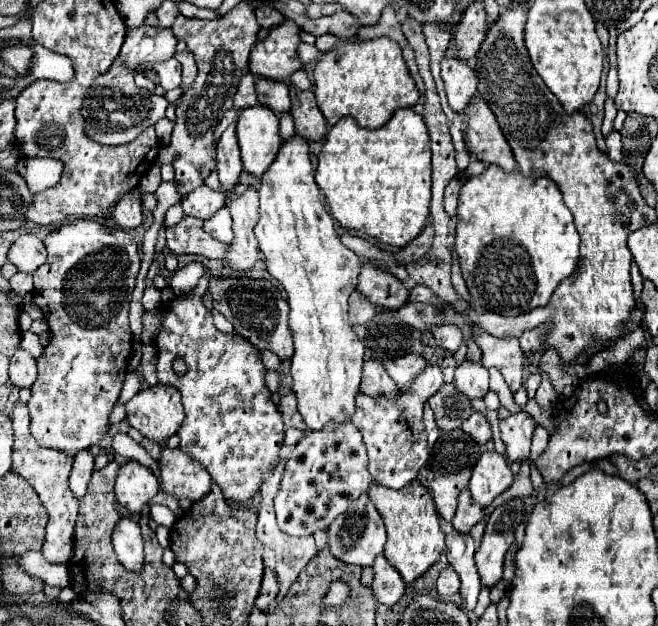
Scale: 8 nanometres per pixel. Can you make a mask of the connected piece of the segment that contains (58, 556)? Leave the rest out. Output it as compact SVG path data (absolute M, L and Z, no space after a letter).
M17 402L11 410L13 430L15 430L15 444L13 444L13 472L23 476L39 494L41 504L47 510L47 534L43 544L43 556L51 564L67 564L73 556L73 528L79 512L79 500L69 490L69 472L73 466L73 456L61 450L51 450L35 442L29 432L29 412L27 406Z

